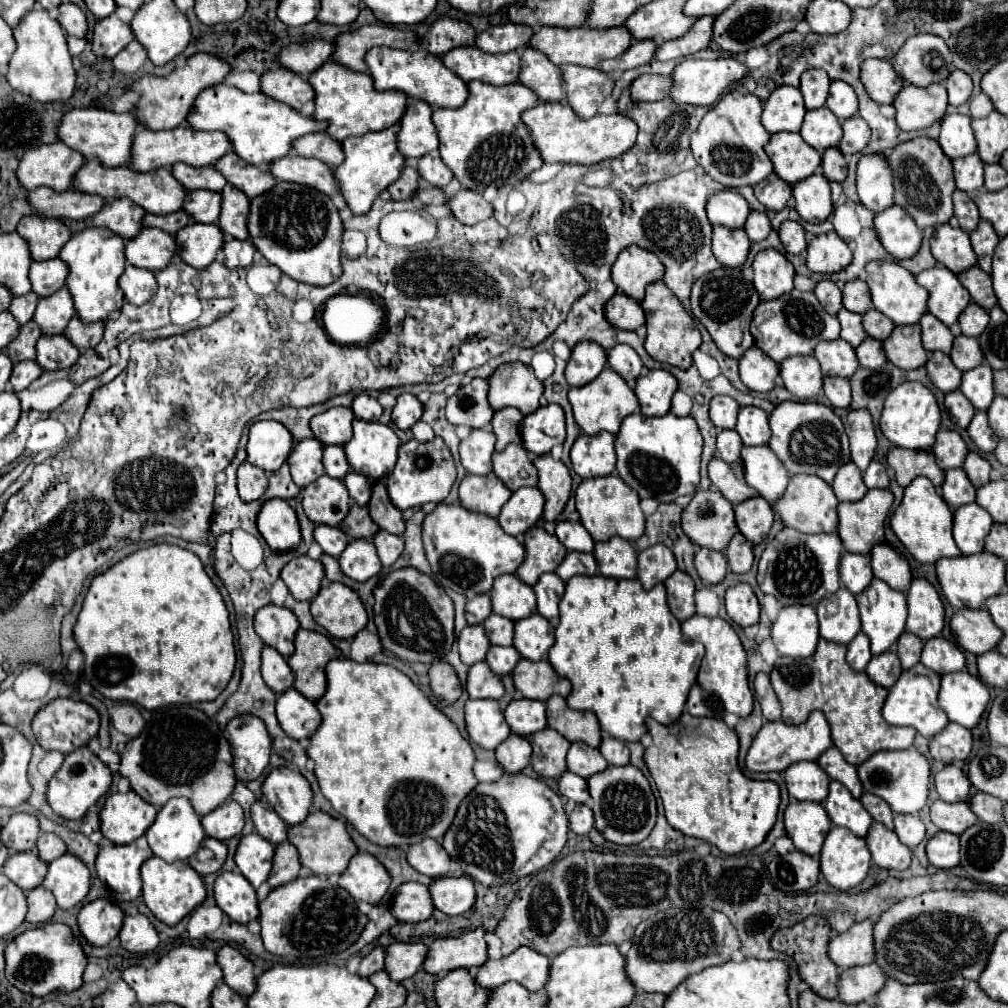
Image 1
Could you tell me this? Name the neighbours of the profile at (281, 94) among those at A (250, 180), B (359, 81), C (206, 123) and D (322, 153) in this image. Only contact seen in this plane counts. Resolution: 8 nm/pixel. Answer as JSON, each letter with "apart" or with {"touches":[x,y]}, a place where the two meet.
{"A":"apart","B":{"touches":[312,88]},"C":{"touches":[279,101]},"D":"apart"}

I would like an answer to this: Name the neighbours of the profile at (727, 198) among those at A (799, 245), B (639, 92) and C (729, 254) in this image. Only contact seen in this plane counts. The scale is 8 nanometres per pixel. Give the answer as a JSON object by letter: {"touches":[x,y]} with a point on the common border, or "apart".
{"A":"apart","B":"apart","C":{"touches":[728,228]}}

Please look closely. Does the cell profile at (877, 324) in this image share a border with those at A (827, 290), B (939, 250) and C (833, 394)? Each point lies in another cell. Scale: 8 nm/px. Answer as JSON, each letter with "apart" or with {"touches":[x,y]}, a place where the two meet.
{"A":"apart","B":"apart","C":"apart"}

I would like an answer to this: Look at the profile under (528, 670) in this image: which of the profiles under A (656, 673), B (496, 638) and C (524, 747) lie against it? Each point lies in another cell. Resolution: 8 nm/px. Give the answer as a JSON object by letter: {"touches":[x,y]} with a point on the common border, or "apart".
{"A":{"touches":[560,675]},"B":"apart","C":"apart"}

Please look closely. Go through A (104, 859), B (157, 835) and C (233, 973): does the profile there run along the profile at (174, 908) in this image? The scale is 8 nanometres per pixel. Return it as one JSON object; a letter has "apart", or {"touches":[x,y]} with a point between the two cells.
{"A":{"touches":[140,875]},"B":{"touches":[168,862]},"C":"apart"}

